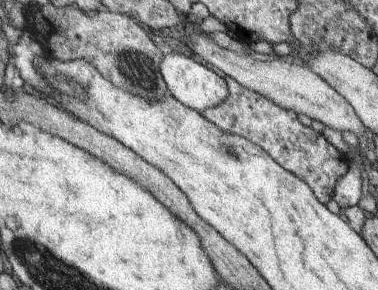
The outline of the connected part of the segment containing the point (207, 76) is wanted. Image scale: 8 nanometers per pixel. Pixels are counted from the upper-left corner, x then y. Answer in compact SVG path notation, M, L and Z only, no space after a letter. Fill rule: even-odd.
M176 52L166 54L159 63L159 68L171 95L192 109L205 112L216 108L229 97L229 85L225 77L218 79L214 71L196 63L192 57Z

